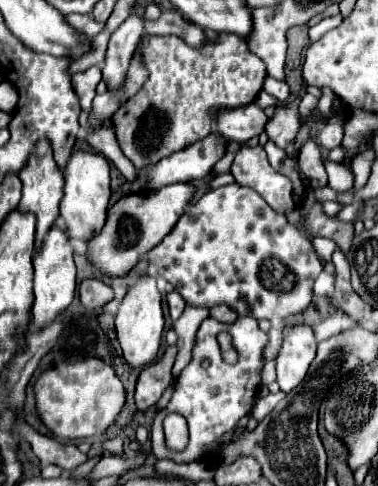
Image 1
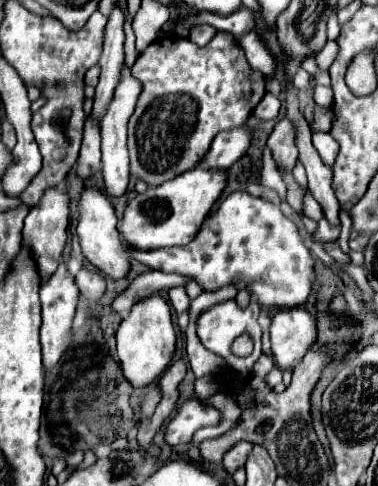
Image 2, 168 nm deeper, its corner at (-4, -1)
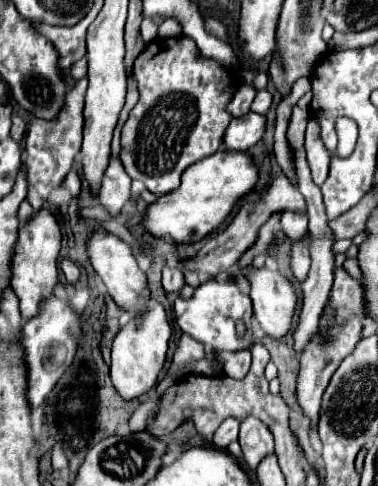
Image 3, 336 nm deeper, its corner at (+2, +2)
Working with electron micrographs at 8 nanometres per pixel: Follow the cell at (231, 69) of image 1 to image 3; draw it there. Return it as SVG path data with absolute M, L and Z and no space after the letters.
M188 36L156 38L156 40L148 42L144 52L134 62L134 76L138 80L140 100L130 110L128 120L122 128L120 160L126 168L126 174L132 180L144 182L144 186L152 194L158 196L158 194L166 194L166 192L178 188L180 174L182 174L182 170L186 170L186 166L220 150L222 134L232 120L226 106L230 104L230 100L236 92L236 84L240 84L242 80L236 78L236 74L232 70L228 70L224 64L220 64L218 60L202 56L196 42Z

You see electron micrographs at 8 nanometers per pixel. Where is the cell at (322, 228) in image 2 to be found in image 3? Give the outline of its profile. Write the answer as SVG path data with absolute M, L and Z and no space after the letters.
M302 238L292 248L292 272L294 276L304 282L310 268L310 256L308 256L308 238Z

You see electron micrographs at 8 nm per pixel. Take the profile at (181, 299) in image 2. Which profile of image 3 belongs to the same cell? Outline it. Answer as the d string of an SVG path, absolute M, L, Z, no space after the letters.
M164 266L164 272L162 272L162 286L164 290L170 294L170 292L180 292L184 288L184 274L178 272L176 268L172 266Z

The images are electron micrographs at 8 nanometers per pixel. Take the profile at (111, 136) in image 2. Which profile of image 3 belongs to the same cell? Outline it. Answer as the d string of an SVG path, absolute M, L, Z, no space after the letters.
M110 156L108 168L102 176L102 186L100 186L98 198L100 198L100 204L112 216L118 216L122 206L130 200L130 178L124 172L124 166L122 166L120 158Z

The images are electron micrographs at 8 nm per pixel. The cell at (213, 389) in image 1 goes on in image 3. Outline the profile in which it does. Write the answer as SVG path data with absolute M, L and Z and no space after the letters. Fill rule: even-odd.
M216 280L202 282L190 300L176 298L174 312L176 312L176 322L184 334L192 336L194 340L214 350L230 350L230 352L248 350L254 340L252 338L252 302L234 282L216 282ZM238 318L246 322L246 336L242 340L236 338Z

